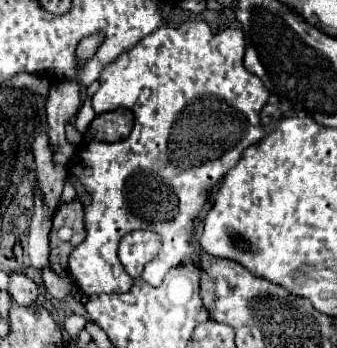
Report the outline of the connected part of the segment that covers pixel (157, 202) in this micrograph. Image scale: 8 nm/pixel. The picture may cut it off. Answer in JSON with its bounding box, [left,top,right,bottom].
[70,21,268,295]

